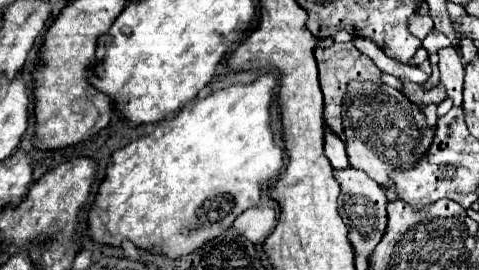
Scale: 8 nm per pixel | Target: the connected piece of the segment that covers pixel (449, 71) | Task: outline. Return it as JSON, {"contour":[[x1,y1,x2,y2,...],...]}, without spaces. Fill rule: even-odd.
{"contour":[[449,46,437,52,439,54,439,72,441,72,441,86,445,88,447,98,453,100,453,106,461,106,463,96,463,62,459,52]]}

